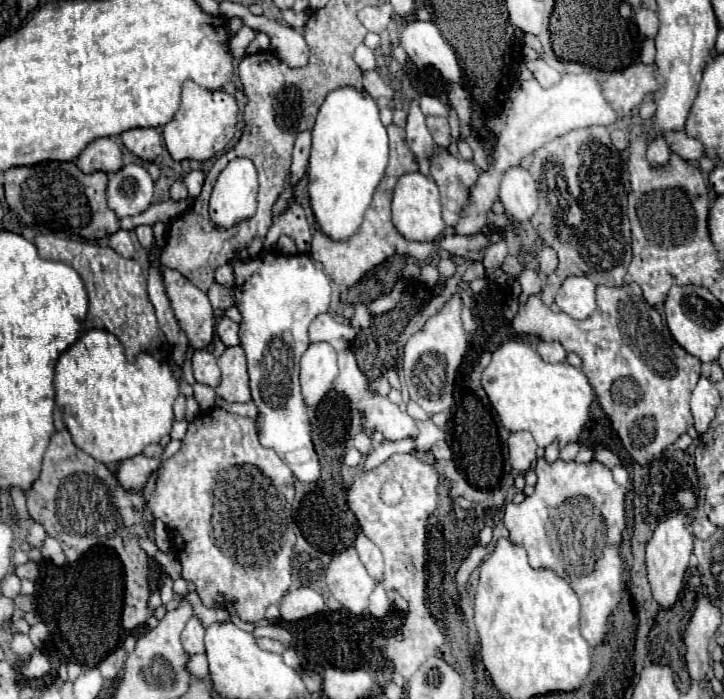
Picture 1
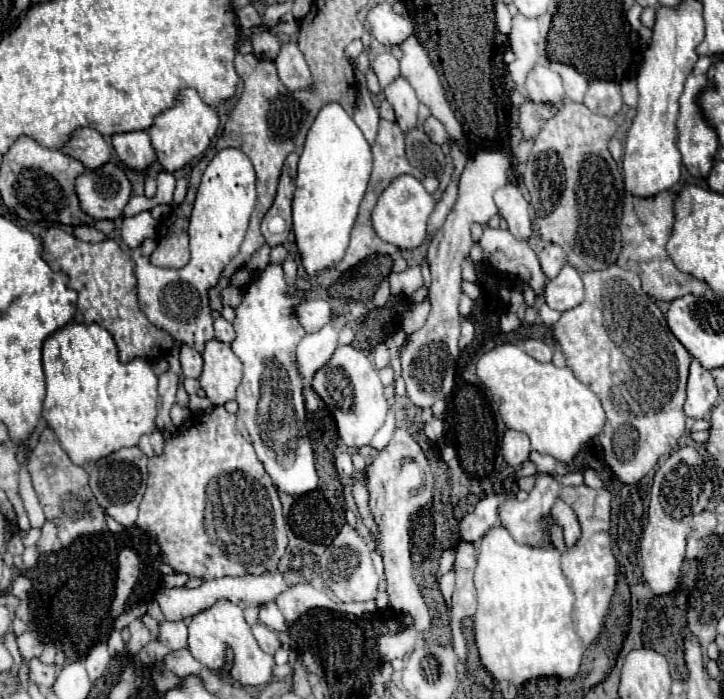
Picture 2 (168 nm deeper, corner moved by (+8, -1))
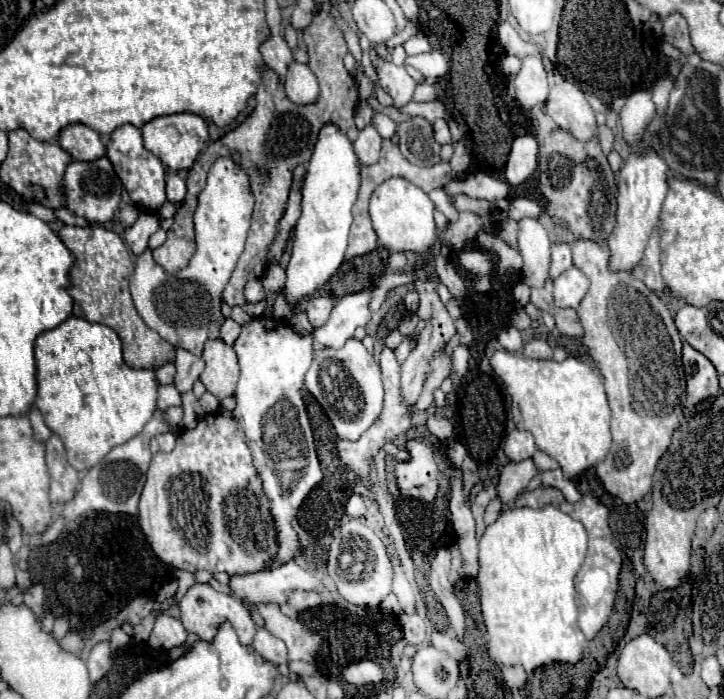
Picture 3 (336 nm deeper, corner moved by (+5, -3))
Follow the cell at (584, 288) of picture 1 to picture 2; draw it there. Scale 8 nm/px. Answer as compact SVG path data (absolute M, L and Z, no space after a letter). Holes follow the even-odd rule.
M565 265L561 273L545 287L545 301L551 309L567 311L583 301L583 281L575 267Z

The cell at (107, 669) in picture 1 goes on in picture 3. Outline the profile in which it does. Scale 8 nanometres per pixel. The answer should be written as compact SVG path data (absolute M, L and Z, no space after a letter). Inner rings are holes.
M102 641L98 645L92 647L90 651L90 657L86 661L88 665L88 671L90 671L90 681L96 683L100 681L112 667L112 651L110 651L110 643L108 641Z

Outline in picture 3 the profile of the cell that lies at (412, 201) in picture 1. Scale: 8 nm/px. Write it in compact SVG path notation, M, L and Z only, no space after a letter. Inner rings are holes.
M394 177L384 181L370 199L370 217L374 231L380 243L390 251L426 251L432 247L436 239L436 223L434 223L434 203L430 197L410 183L408 179Z

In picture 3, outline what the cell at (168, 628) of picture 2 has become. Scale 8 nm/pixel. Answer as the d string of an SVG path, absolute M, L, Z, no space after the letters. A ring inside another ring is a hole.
M160 615L156 619L156 625L150 633L148 643L154 649L174 649L186 641L186 635L188 633L178 619L174 619L170 615Z

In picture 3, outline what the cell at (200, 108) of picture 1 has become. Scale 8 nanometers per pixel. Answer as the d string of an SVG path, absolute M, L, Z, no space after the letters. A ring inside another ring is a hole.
M178 113L178 115L164 115L148 121L142 127L144 135L144 147L154 153L168 169L180 171L190 169L196 161L196 157L202 153L202 149L208 143L208 123L204 117L194 113Z

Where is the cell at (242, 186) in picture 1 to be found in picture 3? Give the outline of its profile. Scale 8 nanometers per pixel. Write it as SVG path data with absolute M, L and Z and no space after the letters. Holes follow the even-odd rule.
M220 157L212 163L206 187L198 195L198 207L194 211L196 253L192 255L190 263L172 275L152 259L150 249L138 255L136 271L130 281L134 305L144 323L174 347L202 355L208 337L218 337L224 321L220 313L220 295L236 267L240 253L244 251L252 211L254 195L246 169L230 157Z

